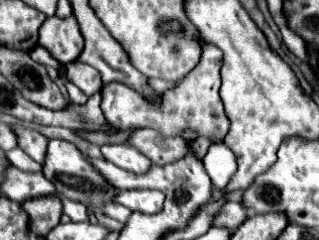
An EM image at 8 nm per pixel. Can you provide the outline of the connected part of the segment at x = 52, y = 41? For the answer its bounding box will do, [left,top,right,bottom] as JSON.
[38,16,84,64]

